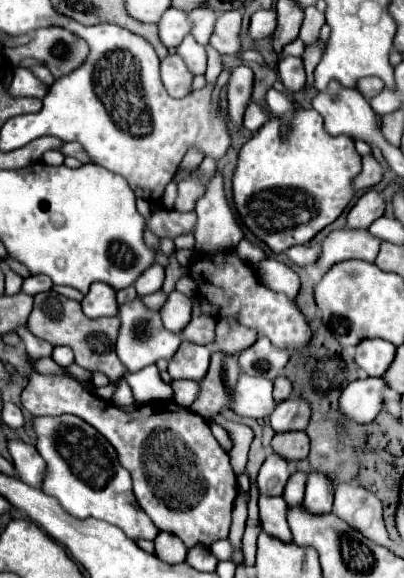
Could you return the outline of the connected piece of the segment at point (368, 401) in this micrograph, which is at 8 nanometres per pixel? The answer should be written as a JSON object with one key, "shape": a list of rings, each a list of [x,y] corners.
{"shape":[[[383,377],[357,379],[343,389],[339,407],[349,419],[357,423],[371,423],[383,409],[385,389],[387,383]]]}

